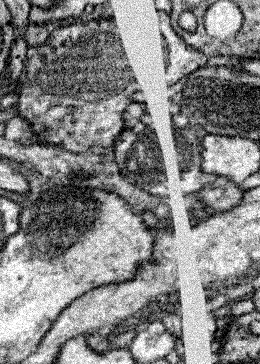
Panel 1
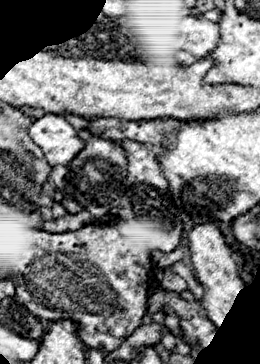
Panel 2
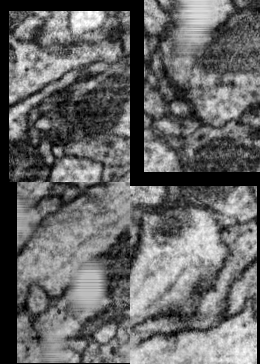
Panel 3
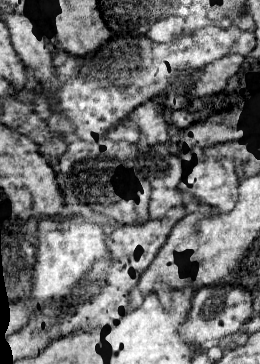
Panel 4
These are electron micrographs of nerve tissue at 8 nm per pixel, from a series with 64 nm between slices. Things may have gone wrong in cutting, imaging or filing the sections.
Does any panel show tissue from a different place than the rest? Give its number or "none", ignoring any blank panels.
none

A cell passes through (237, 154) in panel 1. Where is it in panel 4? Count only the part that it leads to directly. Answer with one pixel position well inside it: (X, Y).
(214, 182)

